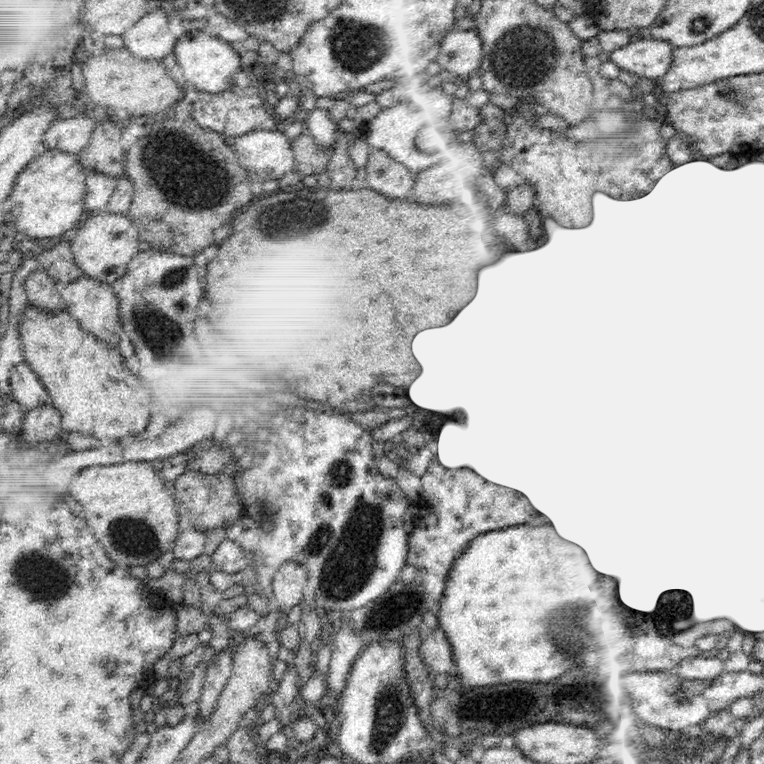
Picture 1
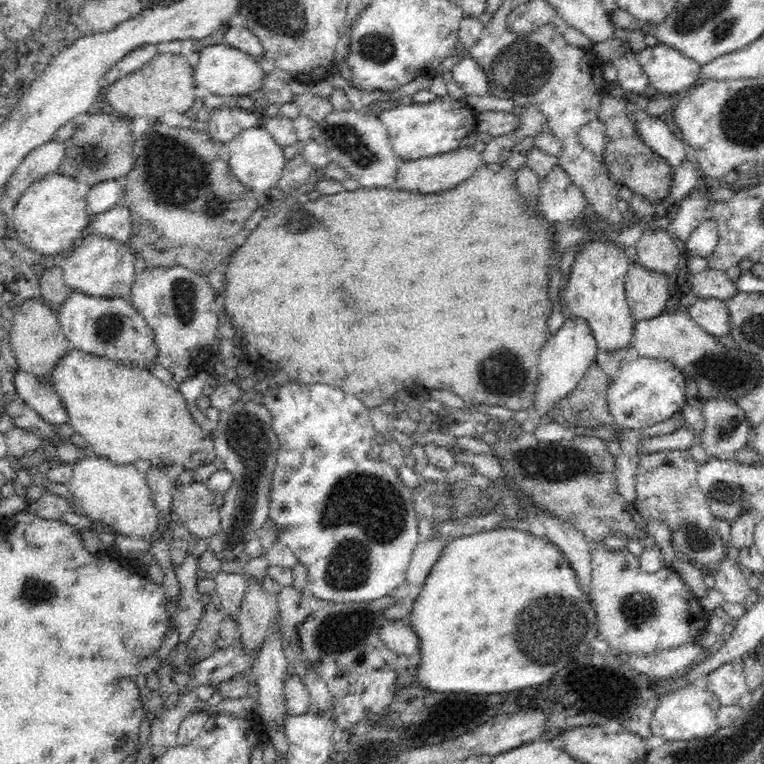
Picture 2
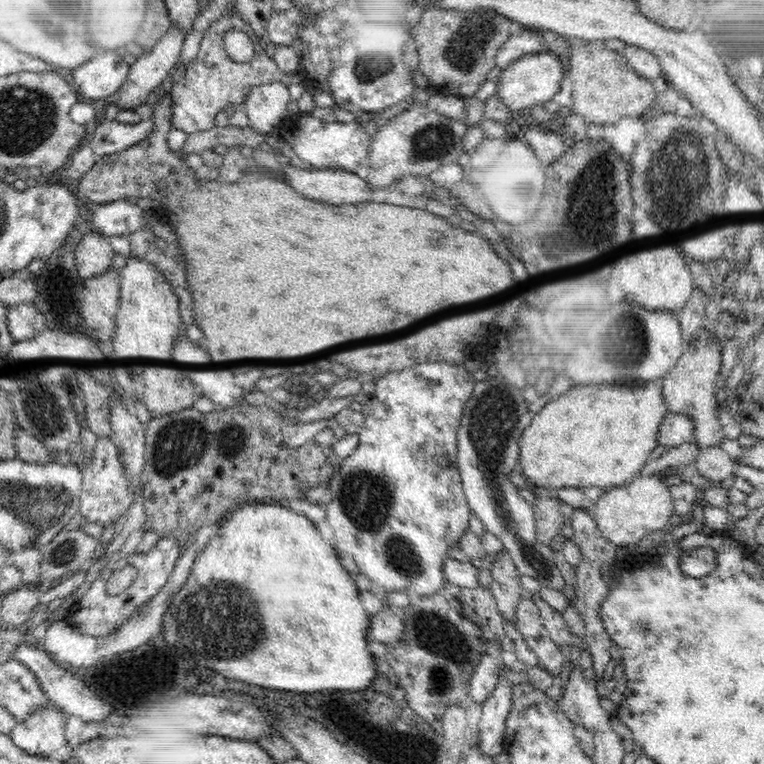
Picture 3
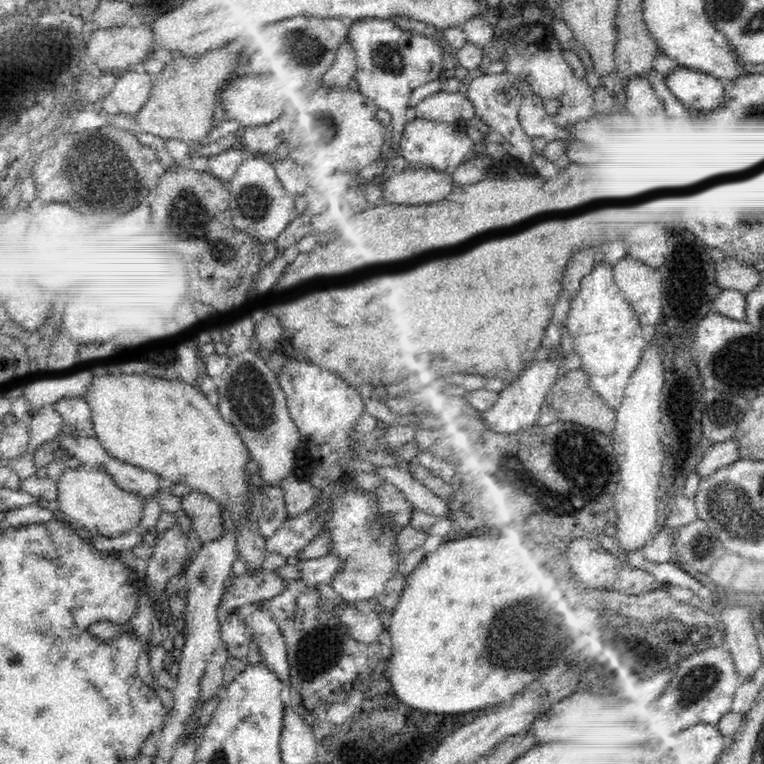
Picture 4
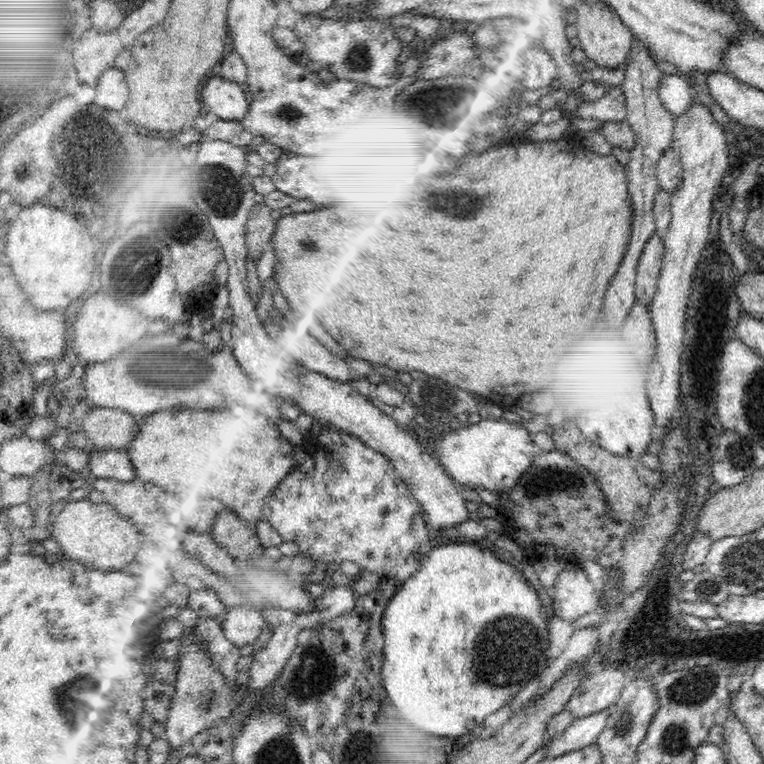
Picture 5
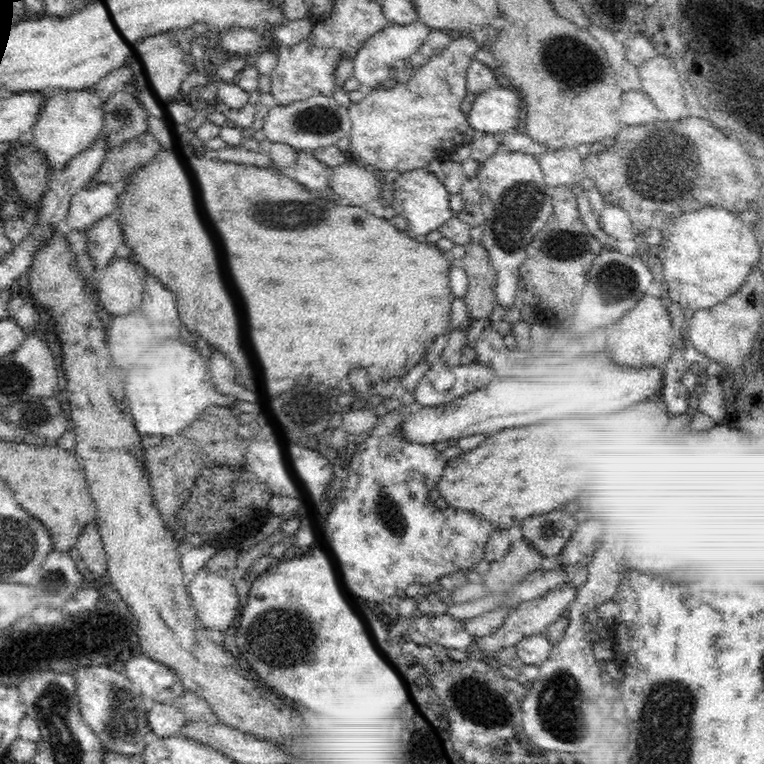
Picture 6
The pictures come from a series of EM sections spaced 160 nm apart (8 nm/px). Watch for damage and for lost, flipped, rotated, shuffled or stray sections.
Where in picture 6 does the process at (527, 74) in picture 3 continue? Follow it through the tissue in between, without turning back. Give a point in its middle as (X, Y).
(494, 111)

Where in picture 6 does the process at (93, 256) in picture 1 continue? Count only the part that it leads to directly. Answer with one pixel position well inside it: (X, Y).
(643, 337)

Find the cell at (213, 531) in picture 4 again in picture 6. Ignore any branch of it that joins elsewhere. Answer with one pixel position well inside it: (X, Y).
(520, 559)

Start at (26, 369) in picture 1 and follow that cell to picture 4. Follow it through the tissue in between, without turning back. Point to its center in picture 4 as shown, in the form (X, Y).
(77, 414)

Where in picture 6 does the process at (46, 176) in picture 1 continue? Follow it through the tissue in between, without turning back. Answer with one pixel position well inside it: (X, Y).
(708, 253)

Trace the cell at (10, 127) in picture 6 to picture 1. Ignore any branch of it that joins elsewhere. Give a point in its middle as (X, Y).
(646, 59)

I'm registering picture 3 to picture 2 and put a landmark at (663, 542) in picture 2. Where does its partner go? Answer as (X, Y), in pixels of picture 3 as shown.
(107, 540)

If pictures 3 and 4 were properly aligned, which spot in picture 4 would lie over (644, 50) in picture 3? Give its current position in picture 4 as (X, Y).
(136, 71)

